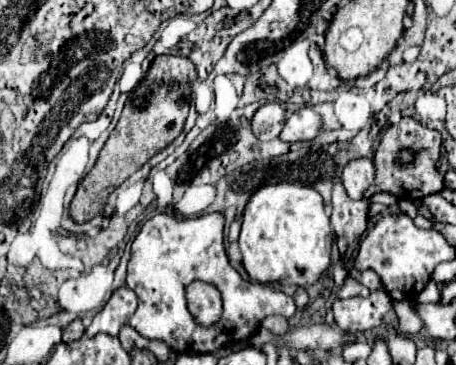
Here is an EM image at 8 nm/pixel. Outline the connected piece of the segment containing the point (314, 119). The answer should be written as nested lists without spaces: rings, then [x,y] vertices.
[[[303,107],[287,117],[279,139],[281,141],[309,141],[309,139],[315,139],[319,131],[321,131],[321,117],[313,109]]]

